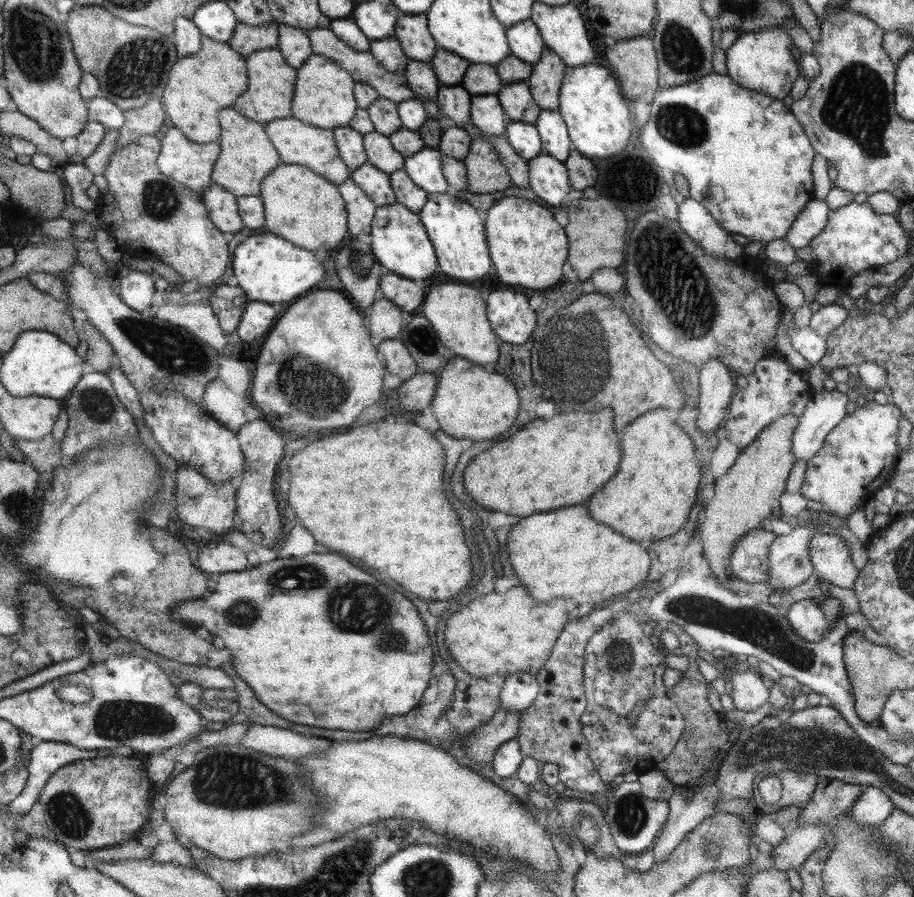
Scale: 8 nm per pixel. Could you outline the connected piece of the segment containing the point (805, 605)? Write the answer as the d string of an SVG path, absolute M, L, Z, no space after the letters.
M811 597L795 601L784 613L792 633L805 642L817 642L820 640L819 636L827 632L827 621L823 618L821 610L813 604Z

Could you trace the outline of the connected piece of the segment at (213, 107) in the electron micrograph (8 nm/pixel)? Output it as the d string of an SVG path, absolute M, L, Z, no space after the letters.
M203 37L200 40L200 50L196 54L179 58L177 66L173 66L173 74L169 74L169 90L161 93L161 103L164 108L166 122L182 131L196 143L209 143L220 138L219 113L222 109L231 108L236 98L248 90L248 69L246 60L237 51L233 51L227 43L215 42Z

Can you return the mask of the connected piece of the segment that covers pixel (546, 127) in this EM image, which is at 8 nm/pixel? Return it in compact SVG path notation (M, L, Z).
M540 111L535 124L540 141L543 143L543 152L559 159L562 163L570 156L572 141L568 137L568 129L561 118L559 111Z

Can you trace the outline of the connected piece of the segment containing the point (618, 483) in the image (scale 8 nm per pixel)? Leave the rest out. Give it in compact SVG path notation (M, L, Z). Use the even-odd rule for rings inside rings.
M657 408L647 413L641 413L634 418L631 424L623 430L621 436L621 470L613 474L609 482L593 498L587 502L589 514L593 514L595 522L601 522L623 538L631 542L647 544L649 541L659 541L675 534L687 521L687 512L691 510L697 494L697 485L700 485L699 460L695 455L695 447L684 430L680 429L674 421L667 420L665 408Z

